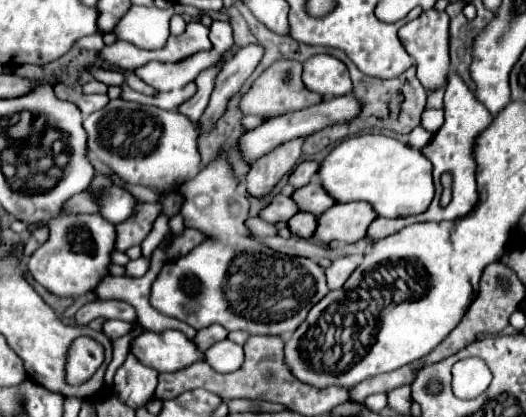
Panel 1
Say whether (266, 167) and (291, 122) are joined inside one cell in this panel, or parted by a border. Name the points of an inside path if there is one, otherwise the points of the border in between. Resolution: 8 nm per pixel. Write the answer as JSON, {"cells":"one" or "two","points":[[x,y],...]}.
{"cells":"two","points":[[251,163],[261,159],[273,148],[279,147],[288,141],[305,139]]}

